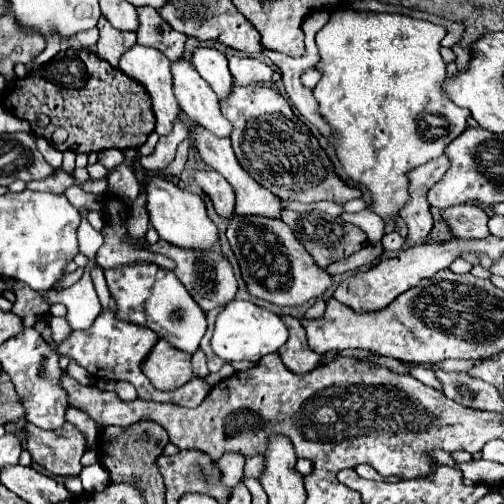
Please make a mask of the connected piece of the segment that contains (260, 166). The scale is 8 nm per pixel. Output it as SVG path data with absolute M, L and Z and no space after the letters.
M234 85L232 99L222 103L222 111L234 125L232 147L240 165L278 199L302 203L326 199L344 205L346 201L362 197L358 187L350 187L336 175L326 151L320 147L306 123L294 115L290 103L278 91L264 85Z

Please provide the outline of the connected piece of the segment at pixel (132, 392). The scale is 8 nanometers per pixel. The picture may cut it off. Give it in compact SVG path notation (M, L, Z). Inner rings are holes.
M118 381L114 393L116 393L118 399L122 399L122 401L134 401L134 399L136 399L136 389L134 389L130 383L126 383L126 381Z

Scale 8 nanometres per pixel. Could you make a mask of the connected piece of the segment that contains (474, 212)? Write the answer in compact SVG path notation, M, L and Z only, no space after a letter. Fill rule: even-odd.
M456 205L442 211L442 219L454 237L484 239L488 237L488 215L476 205Z

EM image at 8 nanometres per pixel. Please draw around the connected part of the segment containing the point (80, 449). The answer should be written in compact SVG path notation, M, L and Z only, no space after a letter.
M64 423L56 431L44 431L36 425L26 425L28 453L34 463L58 477L76 477L82 471L80 457L88 449L86 437L72 423Z

